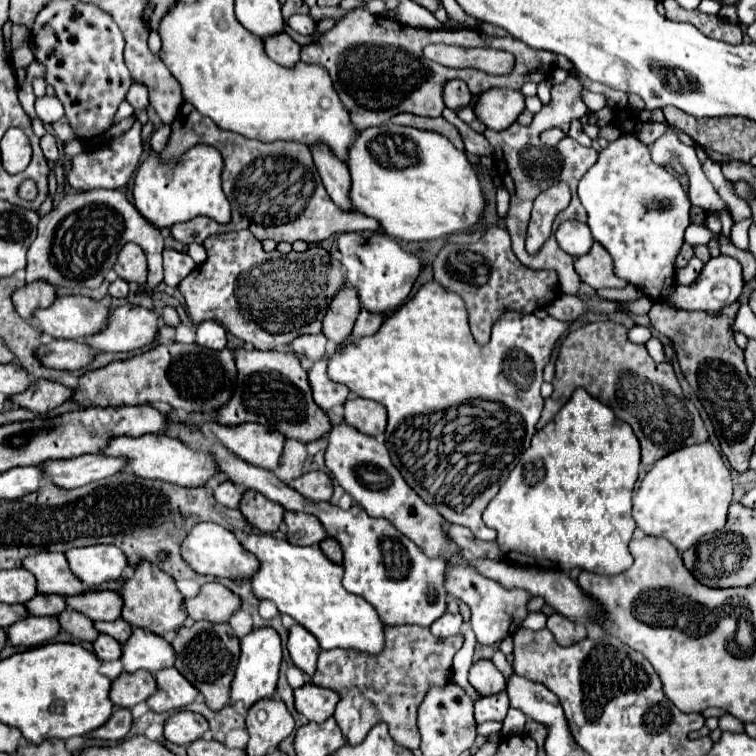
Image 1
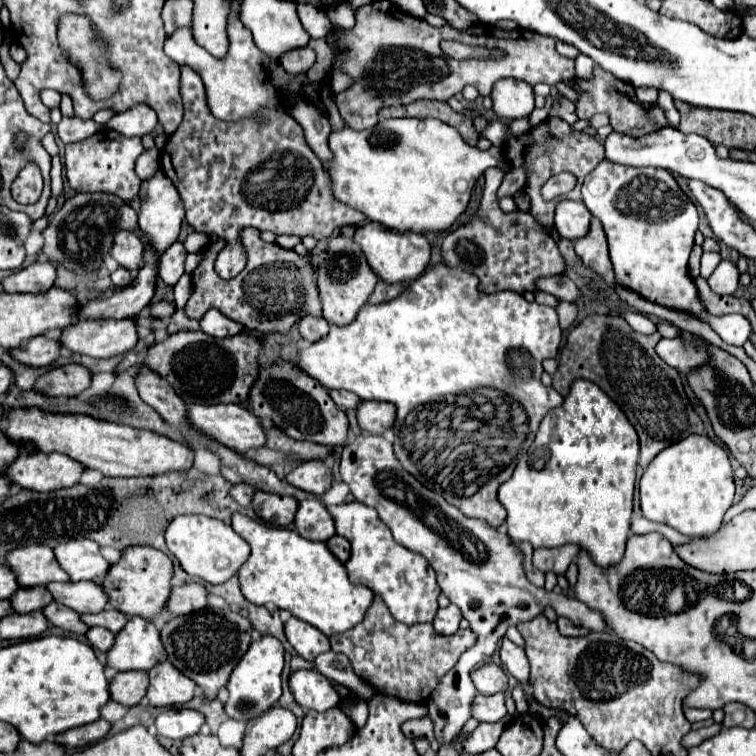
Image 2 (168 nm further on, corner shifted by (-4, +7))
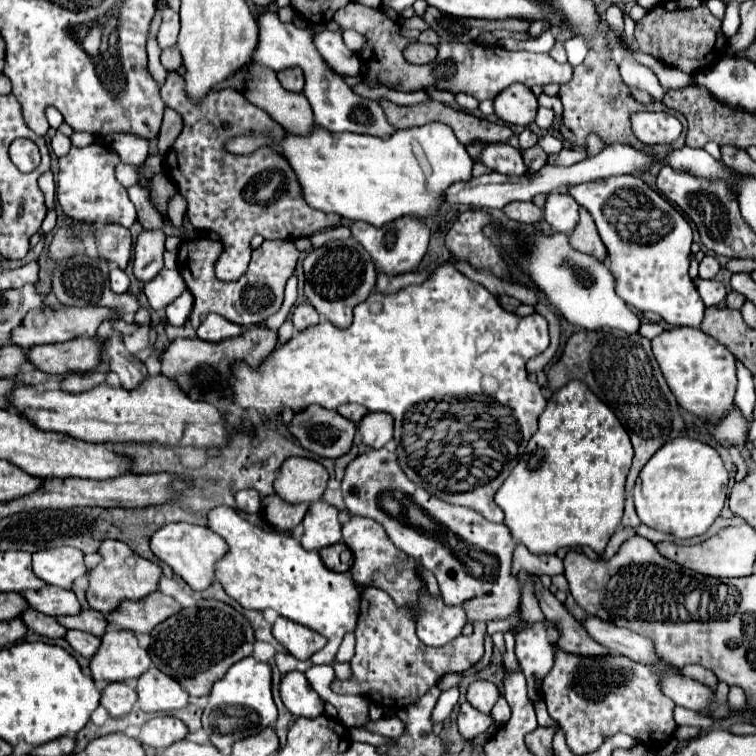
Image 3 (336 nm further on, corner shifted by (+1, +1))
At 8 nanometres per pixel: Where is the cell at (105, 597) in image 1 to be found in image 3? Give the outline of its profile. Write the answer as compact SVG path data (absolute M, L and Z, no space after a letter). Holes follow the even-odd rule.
M45 585L43 589L37 589L37 591L23 591L23 597L29 603L29 607L33 607L37 611L47 609L41 613L53 615L53 617L55 615L75 615L77 611L81 611L81 605L73 591L53 587L53 585ZM55 609L65 611L65 613L57 613Z

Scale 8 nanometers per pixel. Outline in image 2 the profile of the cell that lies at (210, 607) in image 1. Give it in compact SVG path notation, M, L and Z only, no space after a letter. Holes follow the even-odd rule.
M188 583L188 585L172 589L168 611L176 615L188 615L204 607L208 607L208 591L202 583Z

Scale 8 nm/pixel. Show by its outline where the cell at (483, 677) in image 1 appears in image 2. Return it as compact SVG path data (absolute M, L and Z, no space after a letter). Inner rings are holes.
M484 663L472 671L472 681L482 695L494 695L508 689L508 675L496 663Z

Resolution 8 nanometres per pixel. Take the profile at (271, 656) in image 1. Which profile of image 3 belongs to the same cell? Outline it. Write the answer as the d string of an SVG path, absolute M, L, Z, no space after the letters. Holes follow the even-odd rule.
M245 657L243 661L237 661L225 673L225 677L213 685L209 693L209 705L203 711L201 723L211 743L217 749L223 749L233 745L235 741L261 733L263 729L273 725L275 719L277 707L271 695L271 667L267 663L255 661L253 657Z

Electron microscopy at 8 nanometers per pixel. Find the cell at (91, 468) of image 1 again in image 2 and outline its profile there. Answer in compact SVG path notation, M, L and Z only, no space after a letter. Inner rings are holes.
M20 453L8 467L6 477L26 489L54 491L80 483L84 471L86 467L62 453Z

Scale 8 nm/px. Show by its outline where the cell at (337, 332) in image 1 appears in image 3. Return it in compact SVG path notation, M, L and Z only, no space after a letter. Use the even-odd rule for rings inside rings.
M357 239L331 241L315 247L303 261L305 271L305 297L319 315L333 321L335 327L349 327L353 321L353 307L369 297L375 287L377 269L369 253Z

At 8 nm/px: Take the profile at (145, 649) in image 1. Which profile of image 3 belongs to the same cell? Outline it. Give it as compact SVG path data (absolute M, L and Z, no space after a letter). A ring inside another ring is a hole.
M107 629L105 635L101 637L101 645L97 649L97 653L91 657L89 669L91 669L91 677L95 681L103 679L103 681L129 681L129 679L137 679L139 675L143 675L151 665L151 659L147 655L147 651L143 647L139 647L137 637L129 631L121 631L121 629Z

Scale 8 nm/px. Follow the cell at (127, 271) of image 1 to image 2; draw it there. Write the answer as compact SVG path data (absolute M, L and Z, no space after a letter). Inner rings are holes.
M122 231L118 233L118 237L114 237L114 245L110 255L128 271L136 273L140 269L142 263L142 255L144 255L144 243L130 231Z

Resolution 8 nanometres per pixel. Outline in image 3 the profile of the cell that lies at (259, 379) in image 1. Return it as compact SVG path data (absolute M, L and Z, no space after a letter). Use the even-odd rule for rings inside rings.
M309 407L309 411L295 415L287 429L299 439L303 449L329 459L349 453L357 431L349 419L323 407Z

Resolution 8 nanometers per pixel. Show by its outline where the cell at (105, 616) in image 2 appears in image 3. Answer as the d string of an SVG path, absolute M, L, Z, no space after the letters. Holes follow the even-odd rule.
M87 609L87 611L79 611L77 615L59 615L55 617L65 629L79 629L79 631L87 631L93 633L97 637L101 637L107 629L107 619L103 613Z

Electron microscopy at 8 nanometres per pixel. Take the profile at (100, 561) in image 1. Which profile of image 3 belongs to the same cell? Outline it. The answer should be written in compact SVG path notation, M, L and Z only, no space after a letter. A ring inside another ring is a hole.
M57 547L33 553L33 573L49 585L71 589L73 581L87 573L87 567L81 551L75 547Z

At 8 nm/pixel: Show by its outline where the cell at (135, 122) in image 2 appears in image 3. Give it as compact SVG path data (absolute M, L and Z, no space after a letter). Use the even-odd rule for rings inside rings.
M109 135L105 137L109 147L117 151L123 163L139 167L147 159L147 141L145 139L133 139L129 135Z

